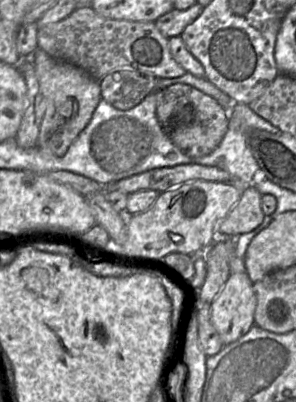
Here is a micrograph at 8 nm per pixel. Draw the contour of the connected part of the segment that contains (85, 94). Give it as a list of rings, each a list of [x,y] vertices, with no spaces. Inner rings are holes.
[[[40,49],[32,55],[32,63],[44,107],[37,147],[48,154],[63,157],[70,145],[89,124],[96,107],[102,100],[100,80],[92,78],[70,63],[52,58]]]

